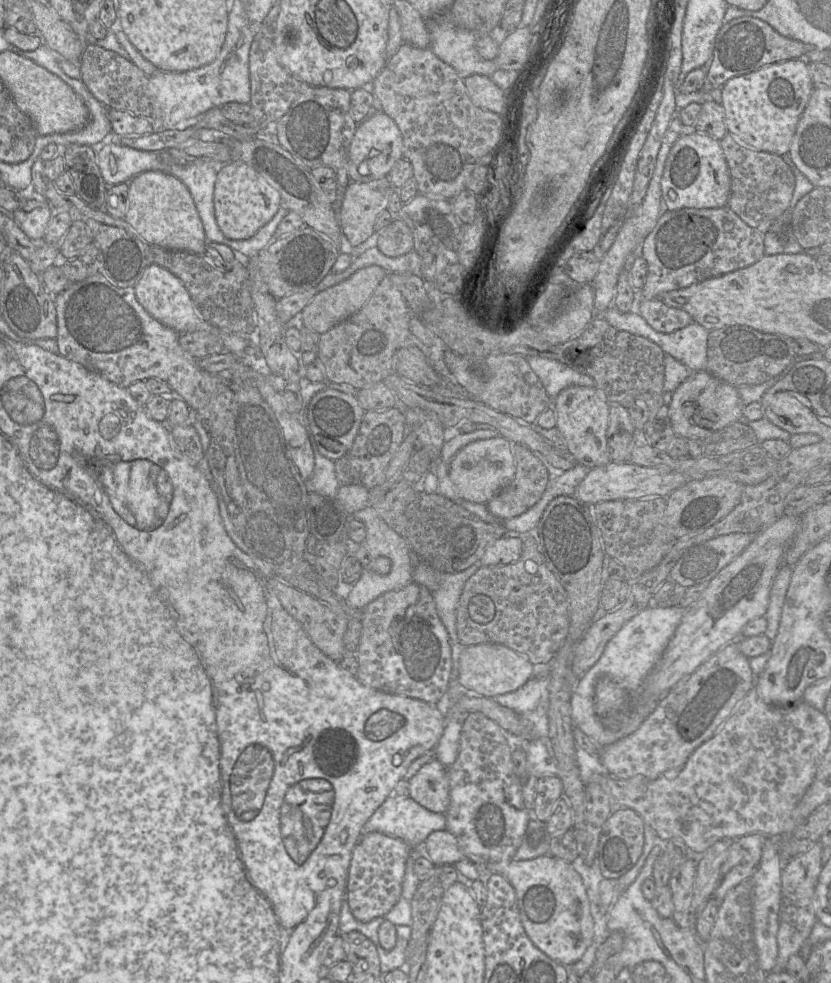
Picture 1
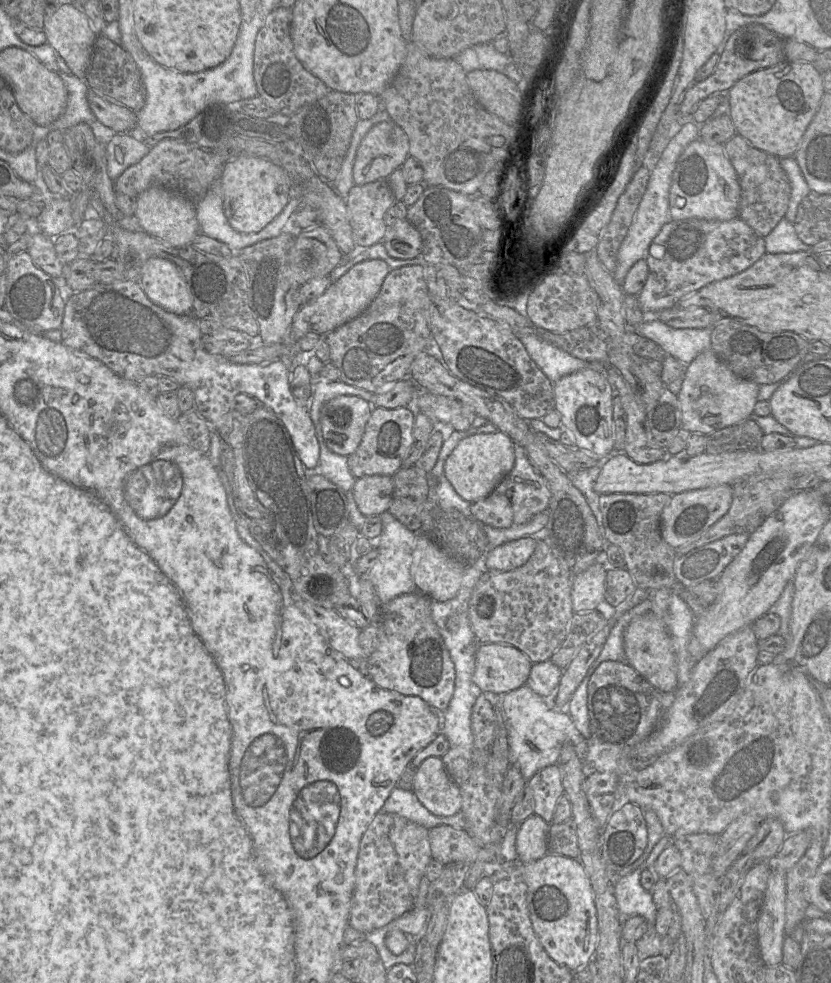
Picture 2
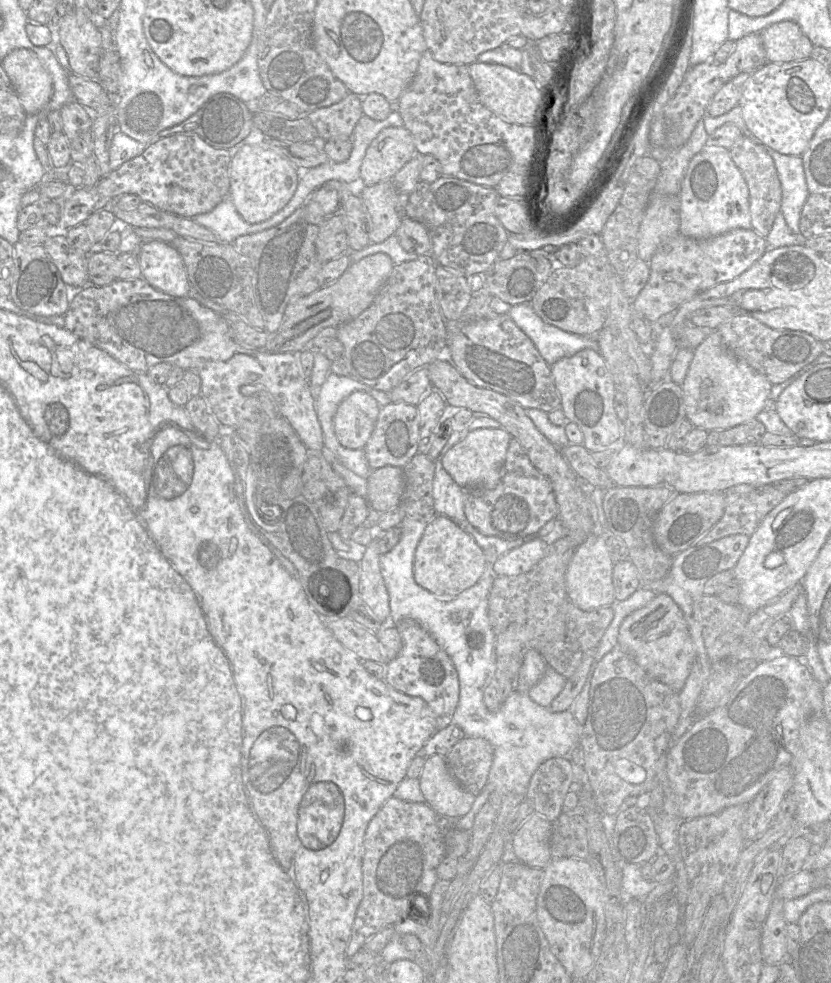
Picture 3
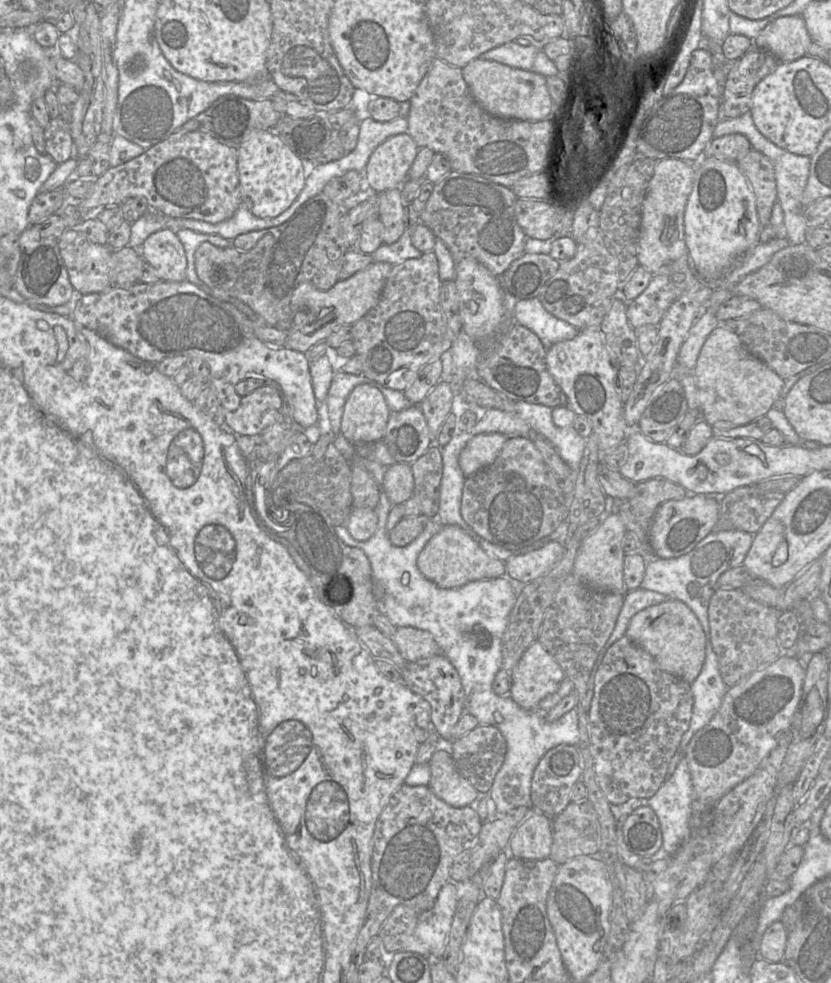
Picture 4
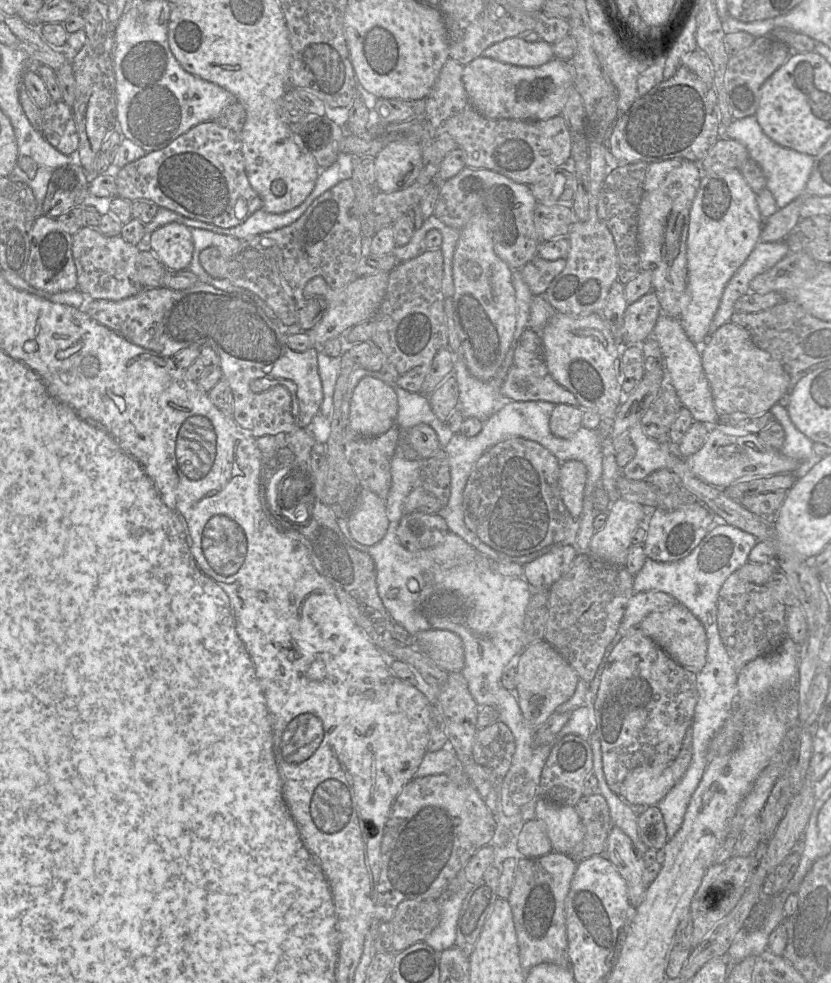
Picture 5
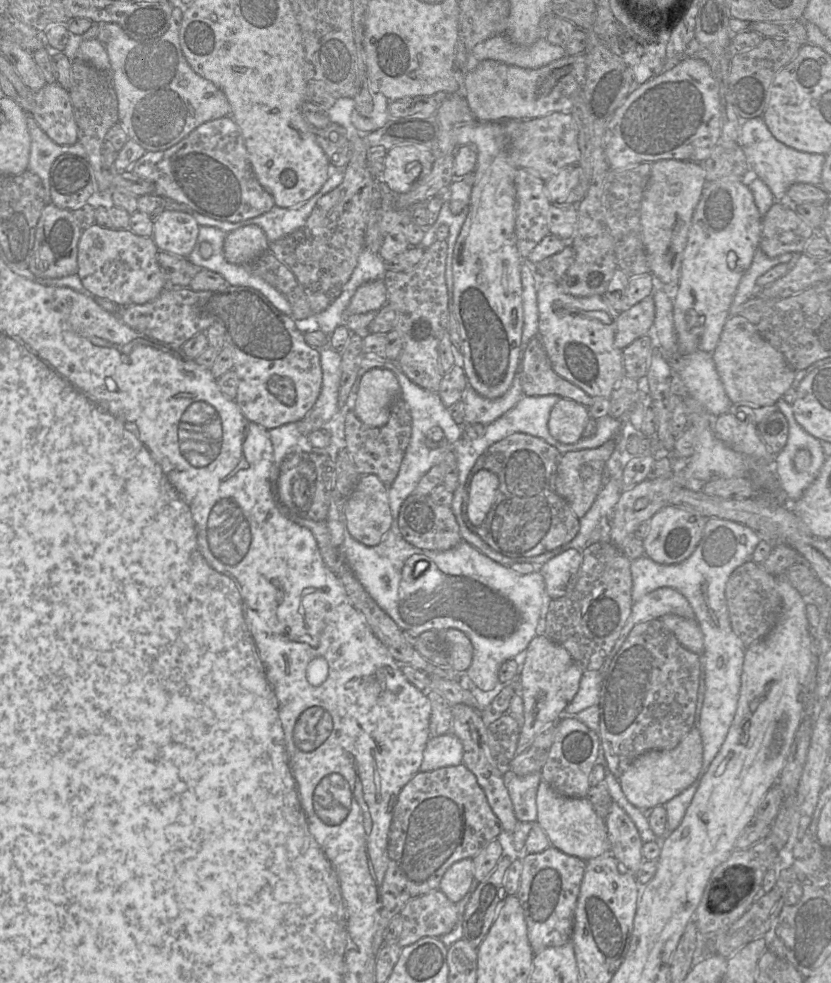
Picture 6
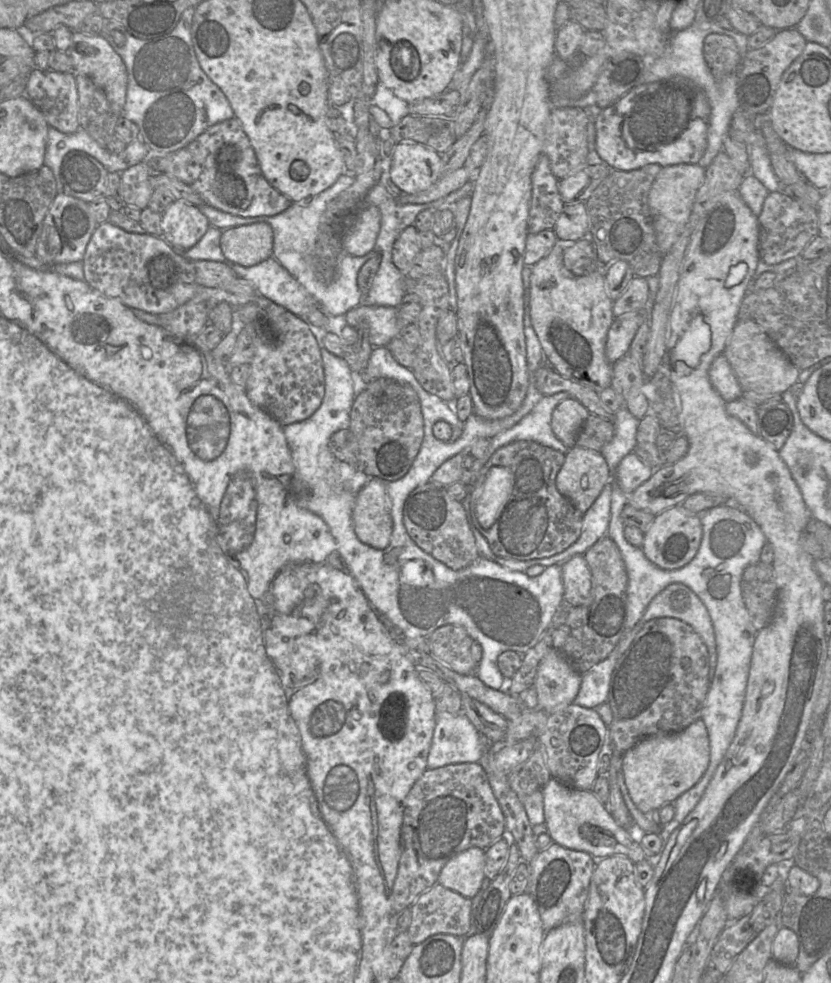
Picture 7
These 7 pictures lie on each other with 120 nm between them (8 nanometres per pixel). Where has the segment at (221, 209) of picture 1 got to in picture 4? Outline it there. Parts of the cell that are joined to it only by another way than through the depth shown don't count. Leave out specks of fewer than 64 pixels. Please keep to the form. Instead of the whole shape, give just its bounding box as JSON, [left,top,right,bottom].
[238,130,307,218]

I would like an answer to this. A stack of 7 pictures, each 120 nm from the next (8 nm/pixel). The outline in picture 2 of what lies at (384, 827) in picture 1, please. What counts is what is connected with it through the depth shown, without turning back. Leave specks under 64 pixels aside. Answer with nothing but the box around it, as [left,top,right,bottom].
[379,787,466,830]

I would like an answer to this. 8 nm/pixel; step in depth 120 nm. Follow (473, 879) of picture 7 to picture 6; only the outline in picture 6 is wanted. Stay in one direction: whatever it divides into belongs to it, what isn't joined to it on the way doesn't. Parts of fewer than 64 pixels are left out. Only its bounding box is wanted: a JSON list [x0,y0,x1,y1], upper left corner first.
[439,860,474,903]

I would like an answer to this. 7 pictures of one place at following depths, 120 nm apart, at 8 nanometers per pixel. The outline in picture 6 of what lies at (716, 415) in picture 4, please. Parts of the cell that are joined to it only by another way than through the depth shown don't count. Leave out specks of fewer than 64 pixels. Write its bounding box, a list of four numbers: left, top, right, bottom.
[712,314,796,407]

